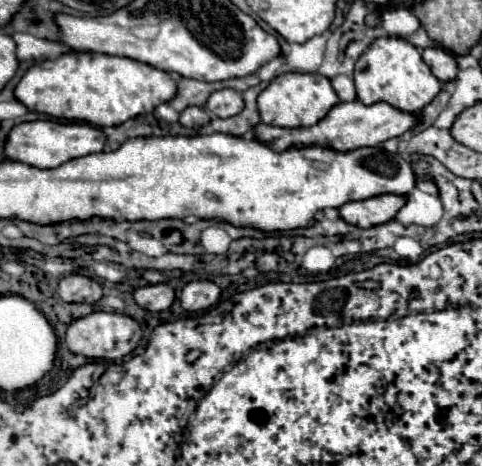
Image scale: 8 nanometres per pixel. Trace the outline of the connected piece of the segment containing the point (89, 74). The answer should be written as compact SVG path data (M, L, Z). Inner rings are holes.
M62 53L54 61L32 65L16 85L16 99L20 99L28 109L50 117L110 127L154 111L156 105L174 99L176 91L176 77L152 65L104 53Z

